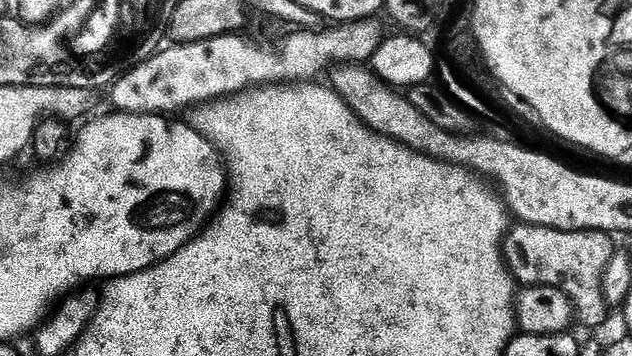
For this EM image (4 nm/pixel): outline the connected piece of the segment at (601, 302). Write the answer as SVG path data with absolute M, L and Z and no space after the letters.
M517 223L505 234L505 264L518 282L554 285L563 290L573 300L576 320L595 330L611 315L603 283L604 273L615 252L613 241L610 234L600 229L552 229Z

